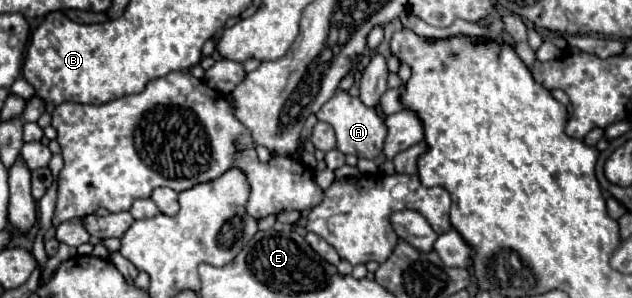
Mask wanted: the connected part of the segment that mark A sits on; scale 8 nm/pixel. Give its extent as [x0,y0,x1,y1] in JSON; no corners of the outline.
[315,90,387,158]

